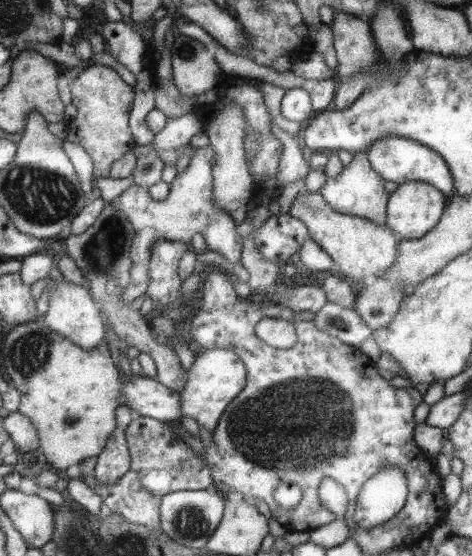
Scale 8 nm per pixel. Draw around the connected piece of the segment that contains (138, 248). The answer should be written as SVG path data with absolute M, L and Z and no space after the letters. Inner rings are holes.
M209 146L204 149L196 149L189 158L188 165L181 173L177 173L169 183L168 195L162 201L153 200L147 189L132 184L111 202L114 209L122 211L126 219L133 227L129 254L131 266L129 269L130 281L121 290L120 297L123 302L131 303L139 295L147 290L149 284L148 268L151 256L151 245L159 239L166 241L179 241L190 247L190 238L194 233L200 233L203 237L206 249L221 253L224 259L239 267L239 257L243 246L243 238L236 232L236 226L230 215L216 207L213 200L213 168L212 149Z

